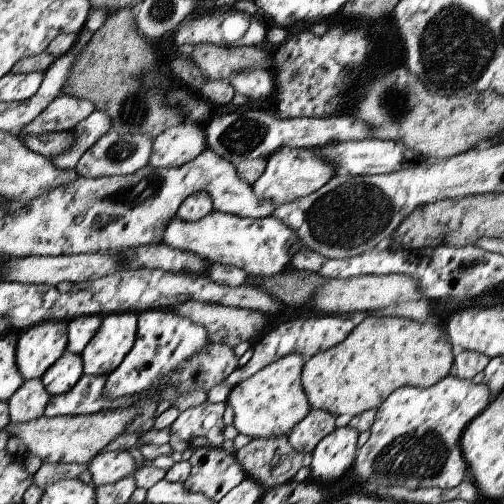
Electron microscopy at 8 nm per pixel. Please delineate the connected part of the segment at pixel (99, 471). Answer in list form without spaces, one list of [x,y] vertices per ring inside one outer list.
[[[107,451],[98,453],[89,463],[91,484],[95,488],[118,482],[128,474],[134,474],[136,464],[128,451]]]

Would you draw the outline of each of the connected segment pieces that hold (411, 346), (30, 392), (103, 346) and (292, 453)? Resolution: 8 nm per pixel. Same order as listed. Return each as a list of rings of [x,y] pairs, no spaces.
[[[372,314],[355,326],[346,340],[305,361],[302,367],[302,388],[312,409],[327,410],[335,416],[348,414],[353,417],[371,408],[378,408],[392,392],[403,386],[418,388],[434,386],[450,375],[454,357],[455,354],[443,327],[434,326],[428,320],[420,323],[404,317]]]
[[[28,379],[7,400],[9,404],[9,423],[24,424],[44,415],[50,395],[42,384],[42,379]]]
[[[121,312],[103,316],[98,332],[82,351],[83,371],[92,376],[108,376],[136,342],[137,313]]]
[[[287,436],[280,438],[255,438],[248,444],[235,452],[238,464],[242,466],[247,477],[255,480],[263,490],[270,490],[274,486],[280,486],[290,482],[302,468],[304,453],[300,453],[292,448]]]

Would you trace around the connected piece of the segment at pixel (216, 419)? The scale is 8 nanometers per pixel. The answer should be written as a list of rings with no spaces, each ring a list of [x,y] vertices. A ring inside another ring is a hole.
[[[208,399],[200,406],[190,407],[170,426],[172,435],[180,441],[190,443],[190,440],[204,436],[214,448],[221,448],[224,442],[222,414],[226,409],[226,402],[212,404]]]

